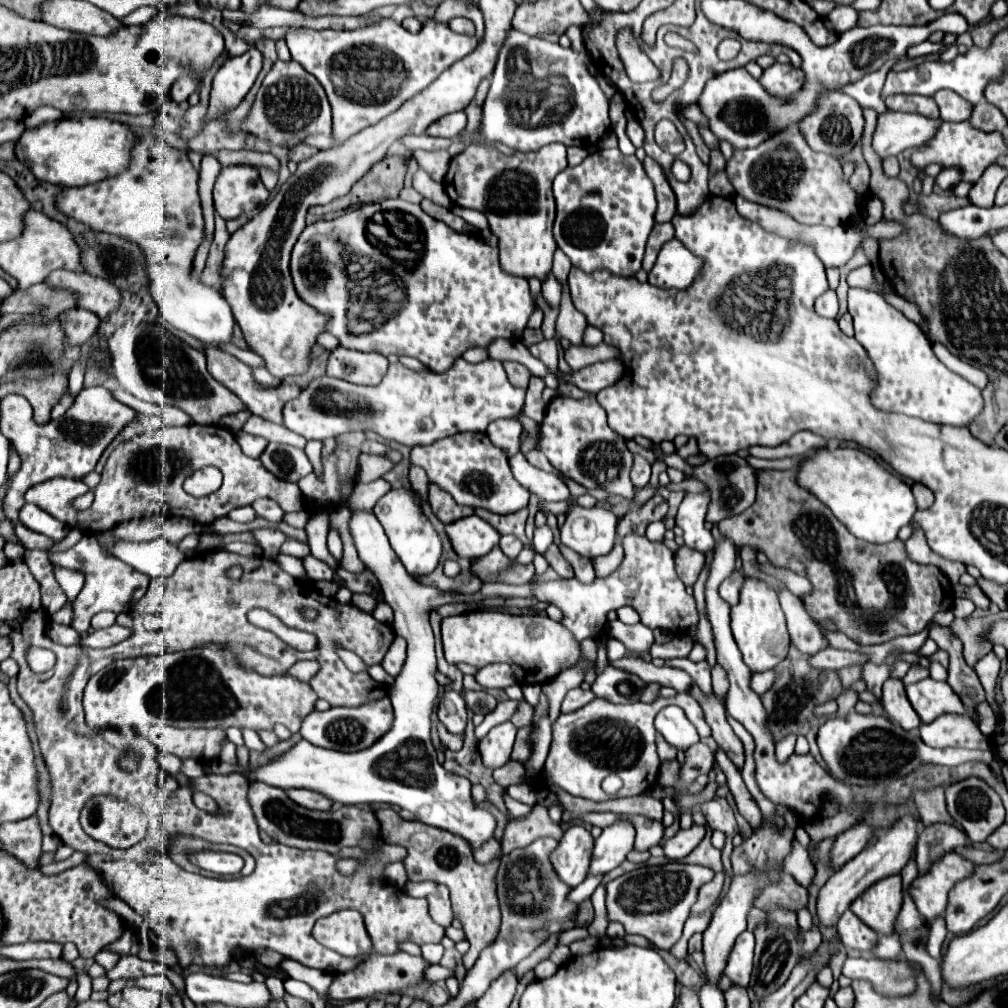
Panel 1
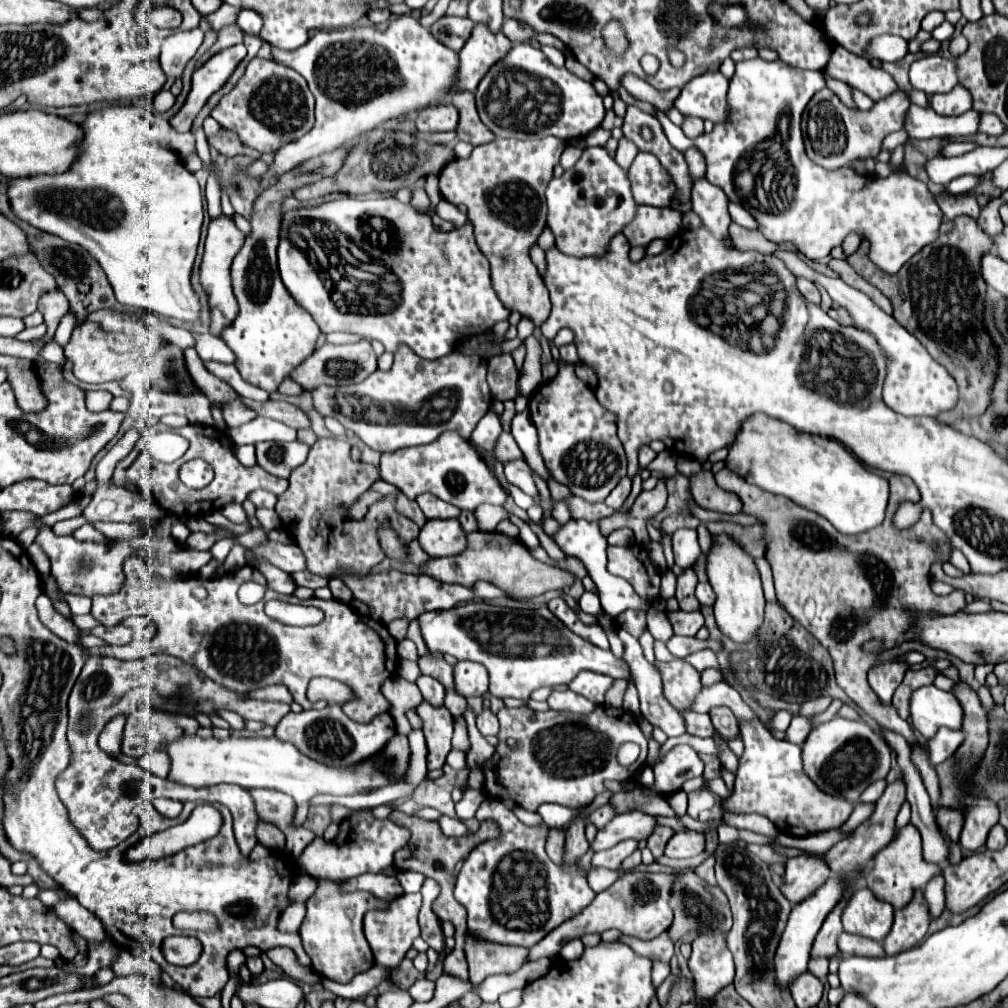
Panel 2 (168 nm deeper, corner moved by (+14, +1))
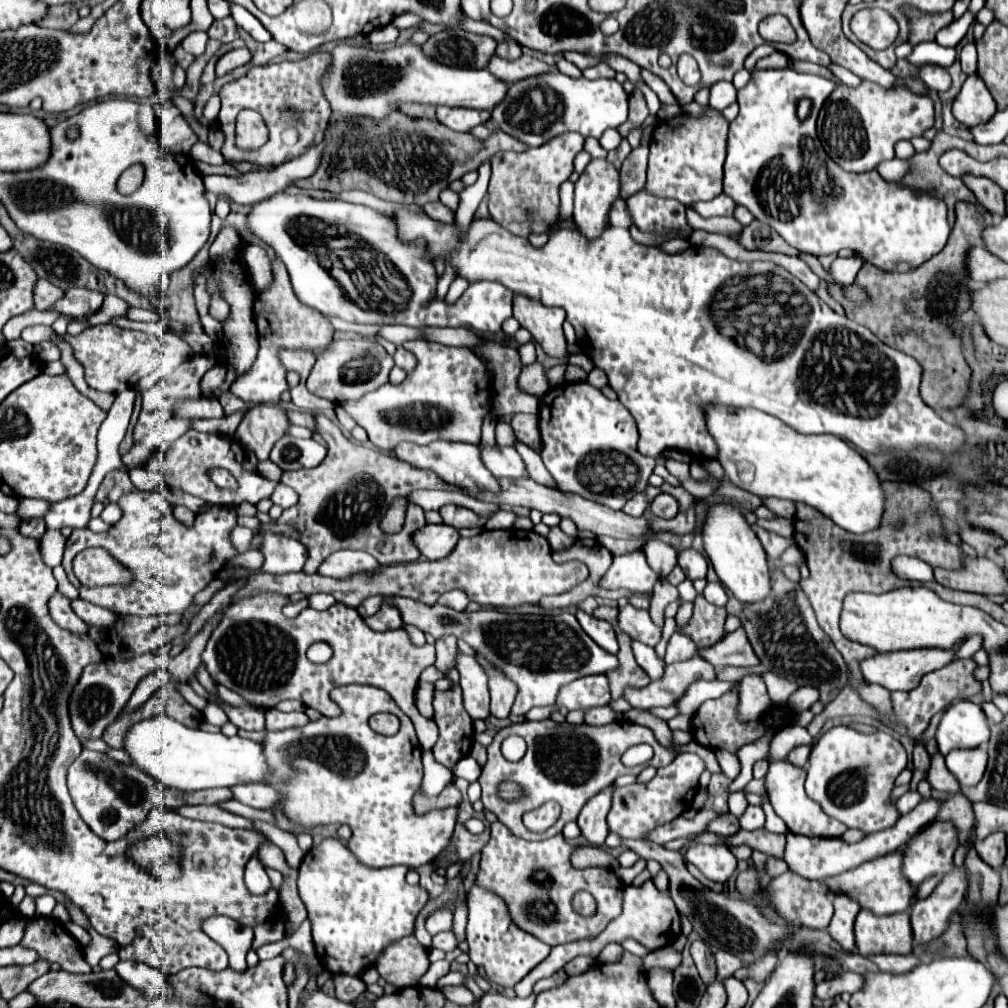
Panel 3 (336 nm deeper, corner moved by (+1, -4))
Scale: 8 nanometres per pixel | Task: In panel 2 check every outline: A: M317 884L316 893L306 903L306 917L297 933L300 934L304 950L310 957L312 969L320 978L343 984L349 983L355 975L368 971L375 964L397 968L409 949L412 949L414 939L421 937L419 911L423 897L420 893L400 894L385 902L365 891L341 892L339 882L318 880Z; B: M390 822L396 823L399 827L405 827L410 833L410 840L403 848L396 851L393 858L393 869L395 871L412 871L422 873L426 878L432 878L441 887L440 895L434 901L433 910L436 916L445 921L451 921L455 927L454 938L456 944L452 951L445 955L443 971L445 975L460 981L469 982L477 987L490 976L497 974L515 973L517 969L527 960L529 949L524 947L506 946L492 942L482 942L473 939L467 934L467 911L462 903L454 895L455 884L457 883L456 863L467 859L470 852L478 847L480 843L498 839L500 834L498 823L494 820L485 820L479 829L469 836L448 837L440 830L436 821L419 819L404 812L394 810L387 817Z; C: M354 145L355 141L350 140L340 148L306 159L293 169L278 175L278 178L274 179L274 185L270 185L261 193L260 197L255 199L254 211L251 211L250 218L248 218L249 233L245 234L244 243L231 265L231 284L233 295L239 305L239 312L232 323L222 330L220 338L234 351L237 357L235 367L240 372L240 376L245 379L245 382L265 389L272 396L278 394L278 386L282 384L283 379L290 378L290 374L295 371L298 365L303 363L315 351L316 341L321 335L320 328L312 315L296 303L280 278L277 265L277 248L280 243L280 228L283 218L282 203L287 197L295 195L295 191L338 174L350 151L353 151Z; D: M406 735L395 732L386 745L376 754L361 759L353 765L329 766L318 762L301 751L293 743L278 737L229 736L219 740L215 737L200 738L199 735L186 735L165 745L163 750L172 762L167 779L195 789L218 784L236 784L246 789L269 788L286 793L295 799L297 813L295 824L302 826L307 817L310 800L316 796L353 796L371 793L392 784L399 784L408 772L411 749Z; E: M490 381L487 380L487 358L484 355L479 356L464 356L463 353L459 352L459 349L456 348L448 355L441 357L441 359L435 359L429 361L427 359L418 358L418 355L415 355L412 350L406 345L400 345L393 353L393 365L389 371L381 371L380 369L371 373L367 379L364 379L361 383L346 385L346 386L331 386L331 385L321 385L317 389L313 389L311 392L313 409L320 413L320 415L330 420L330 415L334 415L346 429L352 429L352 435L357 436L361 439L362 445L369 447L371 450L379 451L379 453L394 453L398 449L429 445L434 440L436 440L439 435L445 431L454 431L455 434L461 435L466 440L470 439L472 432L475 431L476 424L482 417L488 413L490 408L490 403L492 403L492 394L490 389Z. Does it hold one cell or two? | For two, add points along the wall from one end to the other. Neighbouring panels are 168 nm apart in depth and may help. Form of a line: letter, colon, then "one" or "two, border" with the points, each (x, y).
A: two, border (386, 903), (369, 910), (362, 917), (362, 932), (372, 951), (375, 963)
B: two, border (468, 935), (465, 938), (464, 945), (465, 958), (468, 965), (468, 980)
C: one
D: one
E: one

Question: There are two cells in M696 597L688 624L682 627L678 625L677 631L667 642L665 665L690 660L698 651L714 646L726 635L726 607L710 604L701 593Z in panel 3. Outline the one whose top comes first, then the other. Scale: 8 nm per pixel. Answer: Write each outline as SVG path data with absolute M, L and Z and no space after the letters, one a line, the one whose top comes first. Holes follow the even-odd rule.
M700 593L694 601L694 610L688 624L677 626L678 633L683 633L693 643L698 651L710 648L726 635L725 622L728 618L726 607L715 606L705 600Z
M675 631L668 641L666 648L667 651L664 655L665 665L690 660L698 653L695 643L693 643L687 636L684 636L683 633Z

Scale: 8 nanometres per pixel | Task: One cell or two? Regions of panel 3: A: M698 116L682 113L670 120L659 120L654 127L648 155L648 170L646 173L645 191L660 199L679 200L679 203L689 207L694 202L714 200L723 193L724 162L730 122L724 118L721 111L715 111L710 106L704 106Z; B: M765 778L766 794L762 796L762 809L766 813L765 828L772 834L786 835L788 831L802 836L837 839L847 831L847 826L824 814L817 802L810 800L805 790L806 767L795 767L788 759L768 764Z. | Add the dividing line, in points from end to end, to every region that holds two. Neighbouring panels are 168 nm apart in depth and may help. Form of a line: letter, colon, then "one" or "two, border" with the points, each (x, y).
A: one
B: two, border (766, 793), (772, 809), (789, 830)

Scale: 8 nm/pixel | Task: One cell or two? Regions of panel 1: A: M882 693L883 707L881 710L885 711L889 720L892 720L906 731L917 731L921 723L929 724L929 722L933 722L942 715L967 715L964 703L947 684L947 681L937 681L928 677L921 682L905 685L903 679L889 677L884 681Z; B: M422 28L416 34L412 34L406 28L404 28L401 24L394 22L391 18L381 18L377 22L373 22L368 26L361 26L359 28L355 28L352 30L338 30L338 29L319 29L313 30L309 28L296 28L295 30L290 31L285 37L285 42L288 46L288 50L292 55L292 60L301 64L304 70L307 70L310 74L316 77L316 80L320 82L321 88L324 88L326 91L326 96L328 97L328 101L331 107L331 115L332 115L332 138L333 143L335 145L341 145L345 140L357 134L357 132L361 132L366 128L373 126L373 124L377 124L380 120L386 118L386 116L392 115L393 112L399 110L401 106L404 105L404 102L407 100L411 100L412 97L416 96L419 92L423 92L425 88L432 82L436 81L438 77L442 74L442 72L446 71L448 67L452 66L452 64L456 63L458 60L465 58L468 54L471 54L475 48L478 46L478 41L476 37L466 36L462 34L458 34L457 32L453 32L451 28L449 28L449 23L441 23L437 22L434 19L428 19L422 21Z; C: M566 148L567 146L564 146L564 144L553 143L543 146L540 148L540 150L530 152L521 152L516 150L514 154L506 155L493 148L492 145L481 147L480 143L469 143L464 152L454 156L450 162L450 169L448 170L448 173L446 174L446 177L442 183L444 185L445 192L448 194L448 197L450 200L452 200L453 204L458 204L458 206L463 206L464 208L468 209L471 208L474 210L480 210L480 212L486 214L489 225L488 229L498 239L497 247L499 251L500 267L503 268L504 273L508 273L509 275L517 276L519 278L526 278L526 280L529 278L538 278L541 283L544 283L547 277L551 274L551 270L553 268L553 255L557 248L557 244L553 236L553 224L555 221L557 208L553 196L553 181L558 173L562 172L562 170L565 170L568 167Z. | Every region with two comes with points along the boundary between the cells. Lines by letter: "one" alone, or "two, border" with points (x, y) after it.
A: two, border (905, 685), (904, 690), (907, 700), (921, 722)
B: one
C: one

